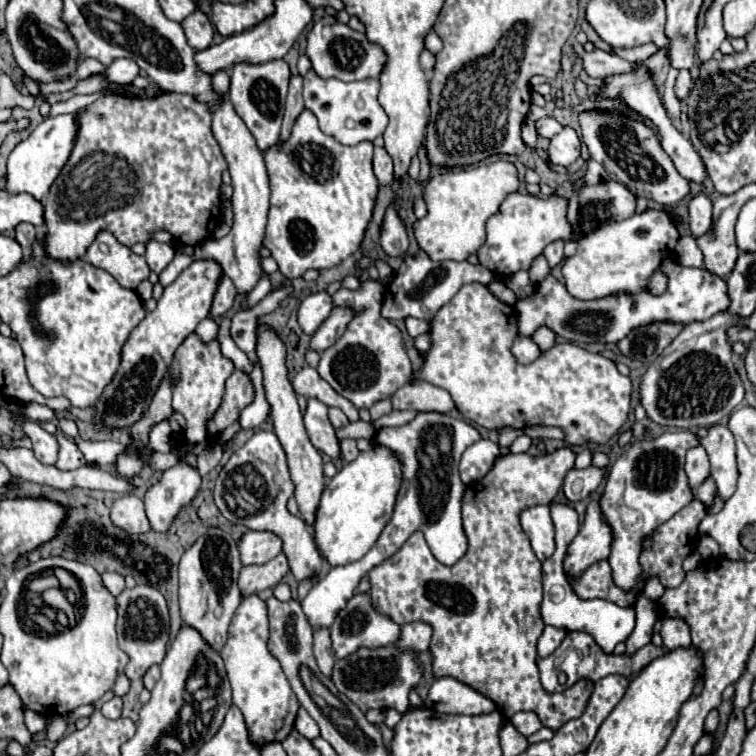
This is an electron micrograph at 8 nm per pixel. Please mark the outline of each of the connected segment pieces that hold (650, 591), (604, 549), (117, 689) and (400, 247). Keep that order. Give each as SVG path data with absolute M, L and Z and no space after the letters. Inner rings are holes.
M650 578L650 580L646 582L646 586L644 586L644 592L646 592L646 596L650 596L650 600L656 602L656 600L662 596L664 586L662 586L656 578Z
M594 498L588 506L588 512L578 536L568 546L568 552L564 558L566 576L578 578L590 568L590 564L596 564L598 560L608 558L610 540L612 540L612 532L608 524L602 520L598 498Z
M120 672L120 674L116 676L116 682L114 682L113 693L116 696L122 697L128 693L129 689L130 689L130 680L126 678L126 674L122 674L122 672Z
M390 206L384 218L384 226L382 226L382 238L380 244L384 248L384 252L388 256L402 256L408 250L408 234L406 234L406 226L402 224L402 220L398 218L398 208Z

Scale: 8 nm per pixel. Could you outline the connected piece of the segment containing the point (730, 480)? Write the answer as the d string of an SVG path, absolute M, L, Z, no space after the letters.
M714 424L708 436L702 438L702 446L710 458L710 474L718 486L718 498L728 500L736 490L738 468L736 468L736 444L728 426Z

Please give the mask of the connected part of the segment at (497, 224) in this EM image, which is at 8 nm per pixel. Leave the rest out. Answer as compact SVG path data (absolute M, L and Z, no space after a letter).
M510 194L500 210L490 216L486 222L488 238L484 246L478 250L478 260L484 268L494 272L496 276L510 276L518 270L528 270L532 262L542 254L542 250L556 242L568 242L572 236L580 240L584 234L580 230L574 230L572 224L566 218L568 210L568 198L564 196L550 196L550 198L538 198L530 194Z

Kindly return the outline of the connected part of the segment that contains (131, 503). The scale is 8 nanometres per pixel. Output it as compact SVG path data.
M124 494L114 502L112 522L130 534L142 534L150 530L144 502L136 494Z

